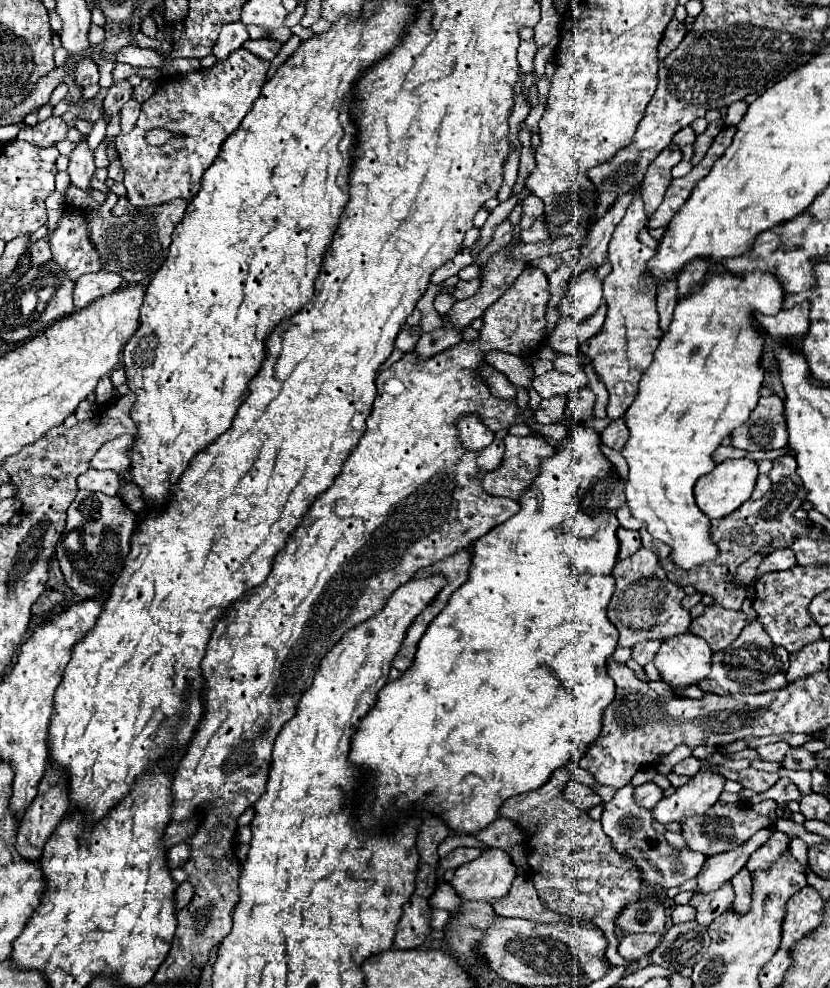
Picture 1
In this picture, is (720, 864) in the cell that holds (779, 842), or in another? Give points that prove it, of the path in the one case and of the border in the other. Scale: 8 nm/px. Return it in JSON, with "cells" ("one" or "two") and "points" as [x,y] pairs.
{"cells":"two","points":[[745,868],[750,855],[753,855],[762,847],[774,834],[774,831]]}

